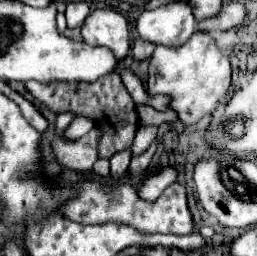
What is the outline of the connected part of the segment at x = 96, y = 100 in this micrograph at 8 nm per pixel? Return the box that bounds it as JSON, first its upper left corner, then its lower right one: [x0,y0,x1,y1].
[26,73,138,159]

